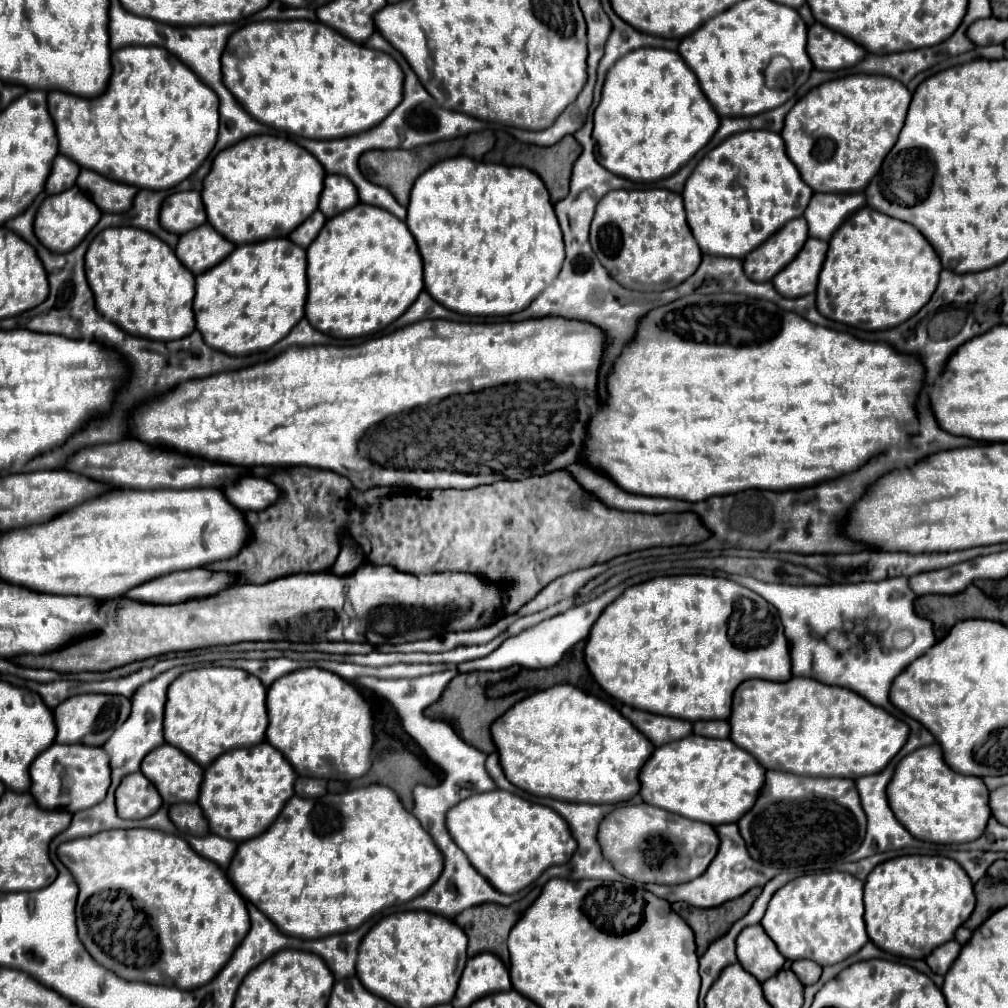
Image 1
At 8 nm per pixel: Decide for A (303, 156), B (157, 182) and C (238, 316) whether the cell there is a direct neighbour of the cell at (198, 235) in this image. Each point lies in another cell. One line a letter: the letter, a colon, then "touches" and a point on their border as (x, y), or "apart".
A: touches (220, 233)
B: apart
C: touches (217, 263)

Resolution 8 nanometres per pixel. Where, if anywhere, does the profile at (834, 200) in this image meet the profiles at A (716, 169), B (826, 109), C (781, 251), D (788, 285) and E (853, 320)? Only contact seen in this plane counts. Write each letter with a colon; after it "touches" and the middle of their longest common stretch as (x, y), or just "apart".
A: touches (807, 205)
B: touches (839, 192)
C: touches (807, 226)
D: touches (818, 238)
E: touches (847, 219)

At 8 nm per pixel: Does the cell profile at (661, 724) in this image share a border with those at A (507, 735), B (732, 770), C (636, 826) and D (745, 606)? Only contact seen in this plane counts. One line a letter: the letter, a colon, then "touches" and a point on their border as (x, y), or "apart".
A: touches (636, 728)
B: touches (672, 740)
C: apart
D: touches (657, 713)

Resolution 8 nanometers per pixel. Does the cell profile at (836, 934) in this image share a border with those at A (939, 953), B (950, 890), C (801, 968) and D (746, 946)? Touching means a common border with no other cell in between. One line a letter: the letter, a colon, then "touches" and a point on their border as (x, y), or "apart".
A: apart
B: touches (864, 913)
C: touches (809, 959)
D: touches (772, 941)

